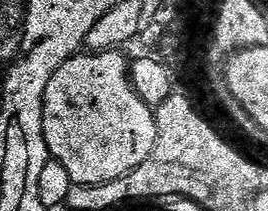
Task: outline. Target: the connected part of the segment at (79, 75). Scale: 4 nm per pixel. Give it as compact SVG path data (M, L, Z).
M87 50L82 54L70 56L67 61L55 71L53 78L49 78L49 86L43 95L43 137L47 143L47 151L54 159L61 161L65 166L65 170L69 170L72 181L74 181L75 184L104 184L110 180L128 176L134 168L144 164L148 158L155 153L155 147L159 141L159 127L155 121L155 112L153 111L152 105L142 100L137 94L135 87L132 86L128 57L123 57L119 52L122 51L92 52Z

